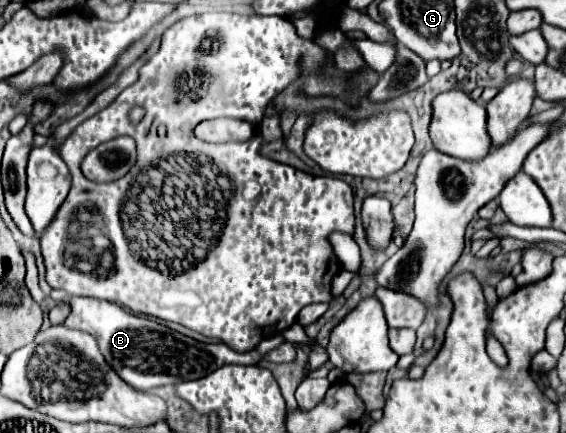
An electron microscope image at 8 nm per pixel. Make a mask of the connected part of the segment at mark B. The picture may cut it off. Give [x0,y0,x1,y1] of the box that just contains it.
[64,297,285,391]

